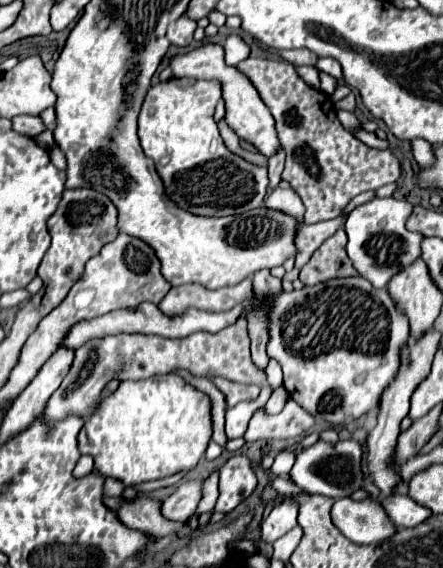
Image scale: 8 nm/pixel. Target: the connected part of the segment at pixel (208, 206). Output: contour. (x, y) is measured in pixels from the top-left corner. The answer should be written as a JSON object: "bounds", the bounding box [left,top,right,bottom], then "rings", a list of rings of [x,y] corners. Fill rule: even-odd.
{"bounds":[137,79,267,215],"rings":[[[171,79],[147,91],[139,113],[137,135],[145,155],[155,161],[169,199],[193,215],[239,215],[261,207],[267,193],[267,169],[247,163],[225,147],[213,121],[219,99],[221,85],[215,79]]]}

